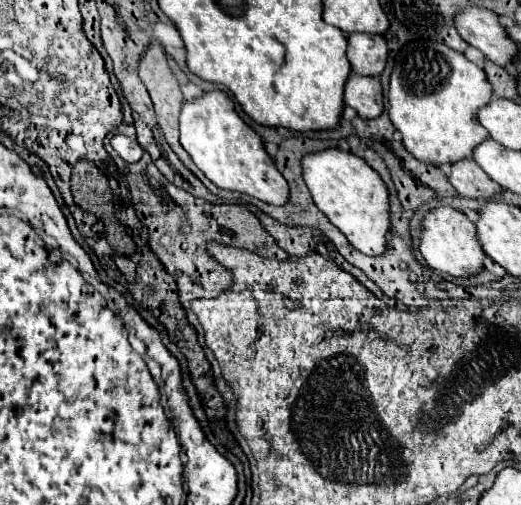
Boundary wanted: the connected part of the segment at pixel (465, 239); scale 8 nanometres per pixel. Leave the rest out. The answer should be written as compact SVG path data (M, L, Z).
M437 207L429 211L423 219L423 235L421 235L421 255L427 265L435 271L443 271L453 277L469 277L483 271L483 263L487 259L479 239L475 225L453 207Z

